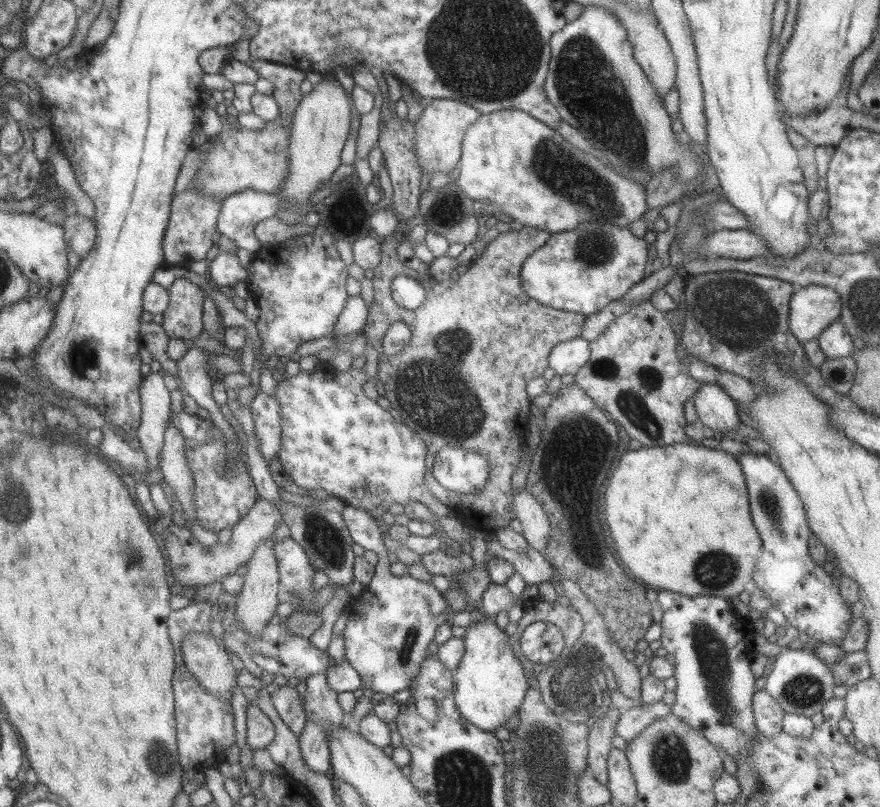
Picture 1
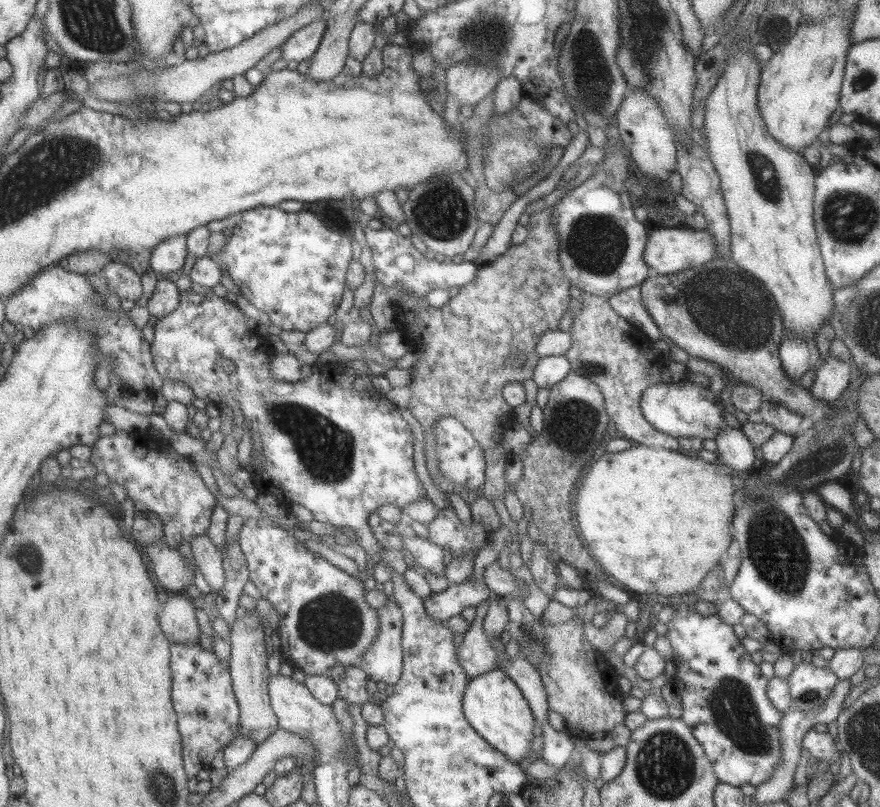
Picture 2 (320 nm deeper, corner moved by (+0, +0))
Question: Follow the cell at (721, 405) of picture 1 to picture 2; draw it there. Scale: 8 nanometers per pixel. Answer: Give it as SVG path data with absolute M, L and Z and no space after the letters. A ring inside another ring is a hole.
M725 426L714 439L716 443L716 462L733 472L751 469L756 459L753 457L753 445L747 440L740 428Z

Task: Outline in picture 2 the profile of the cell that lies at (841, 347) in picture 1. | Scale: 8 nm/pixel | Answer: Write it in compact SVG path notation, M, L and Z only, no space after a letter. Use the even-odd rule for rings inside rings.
M831 355L815 368L816 378L808 388L815 400L832 403L847 388L851 378L851 362L834 359Z

